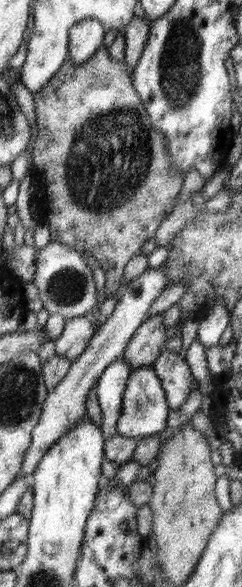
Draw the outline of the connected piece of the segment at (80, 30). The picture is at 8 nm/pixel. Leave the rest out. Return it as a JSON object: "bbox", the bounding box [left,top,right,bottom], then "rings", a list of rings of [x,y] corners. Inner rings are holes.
{"bbox":[70,21,105,65],"rings":[[[79,21],[71,28],[70,55],[75,65],[88,61],[103,46],[105,27],[101,21]]]}

